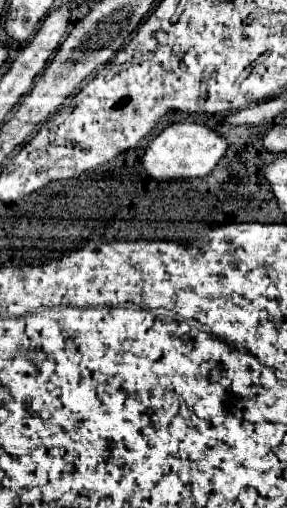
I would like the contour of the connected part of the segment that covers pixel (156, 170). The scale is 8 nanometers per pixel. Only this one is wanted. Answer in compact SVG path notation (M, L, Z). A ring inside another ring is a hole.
M179 121L167 127L161 135L157 135L145 155L143 167L147 175L155 181L169 181L169 179L191 179L191 177L205 177L213 171L217 161L225 155L227 141L219 137L215 131L207 129L205 125L197 125L191 121Z

